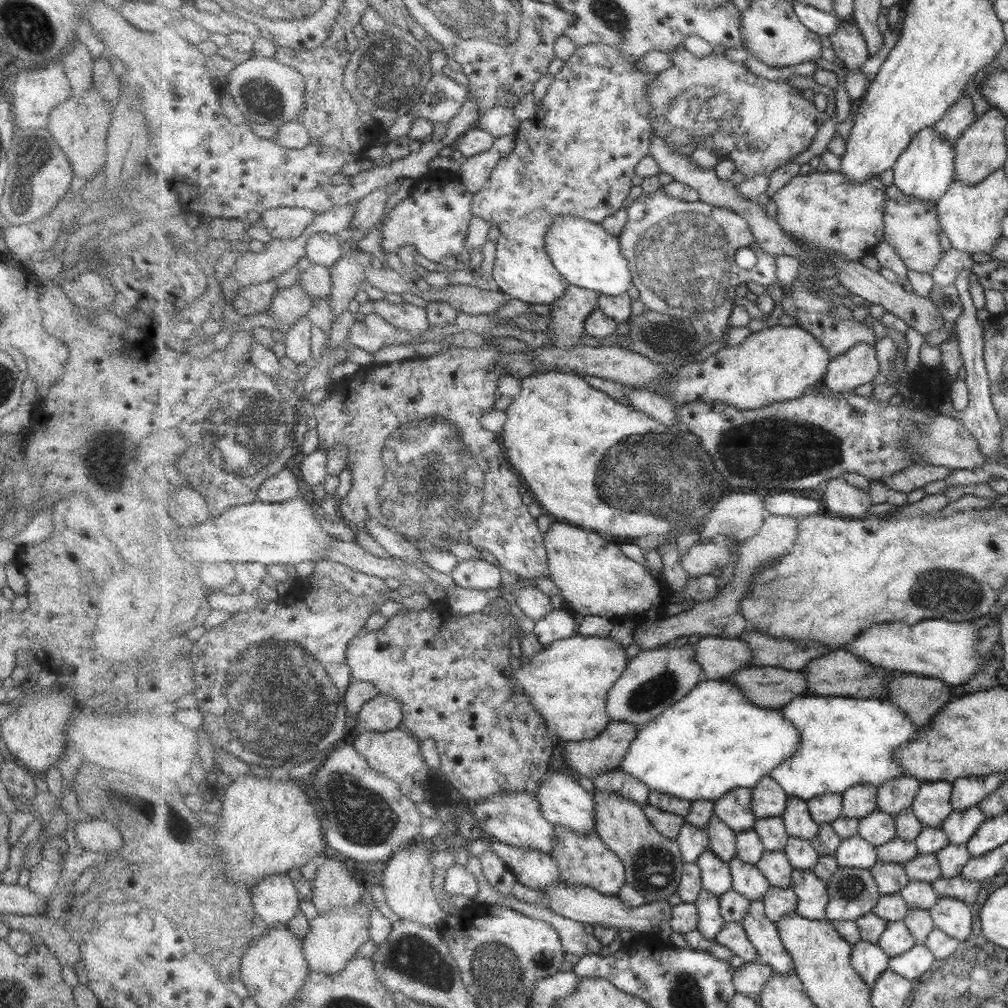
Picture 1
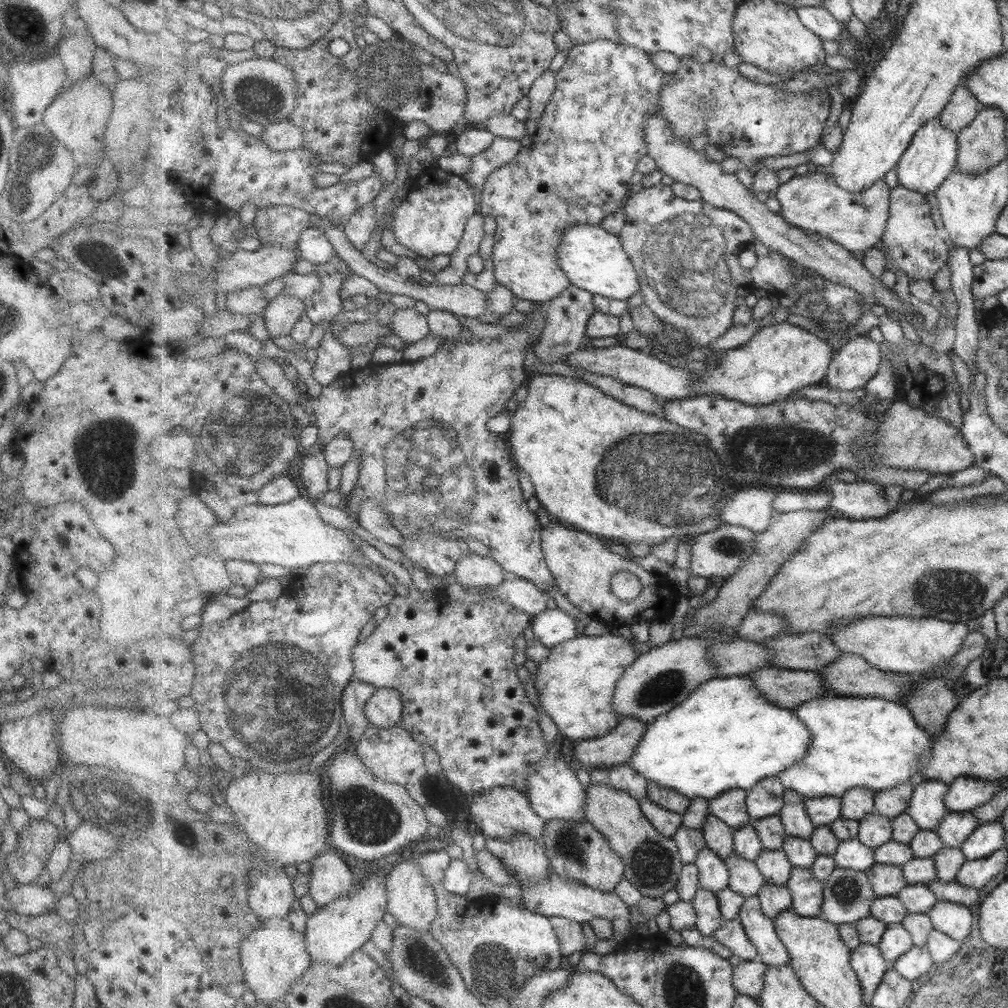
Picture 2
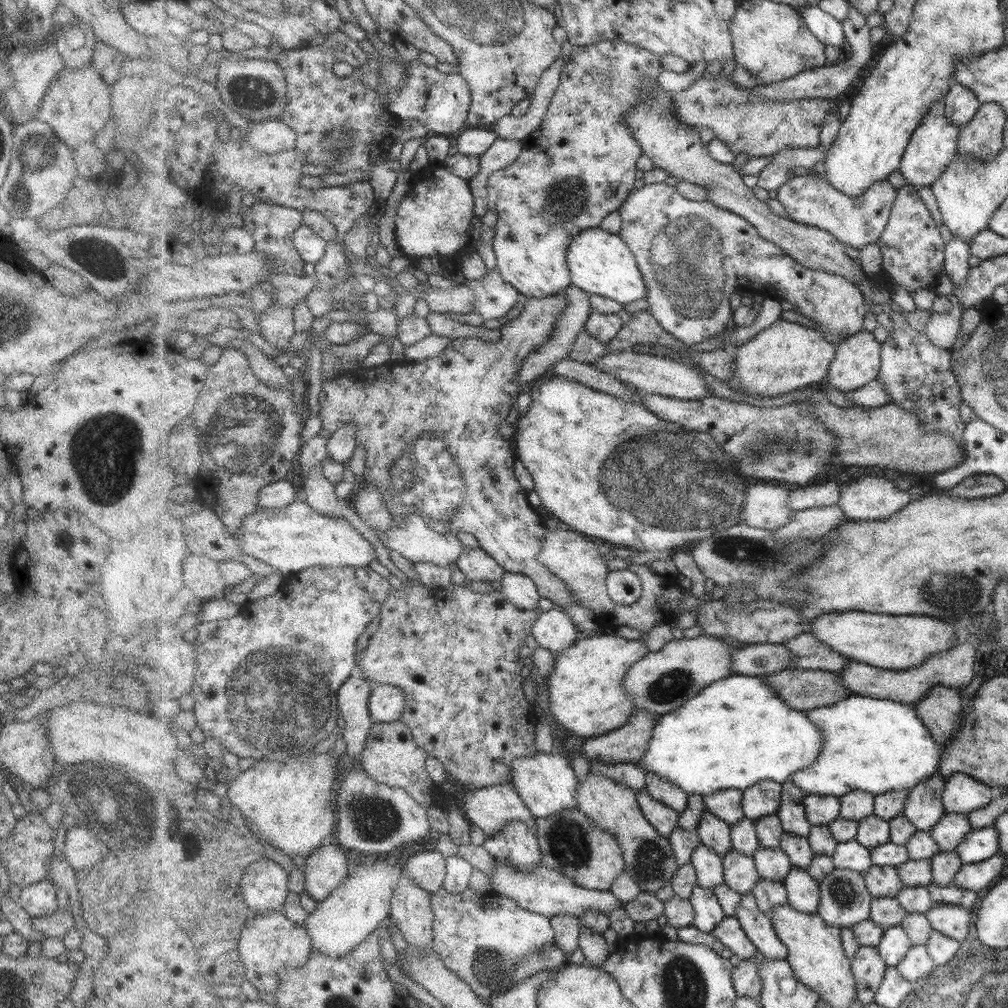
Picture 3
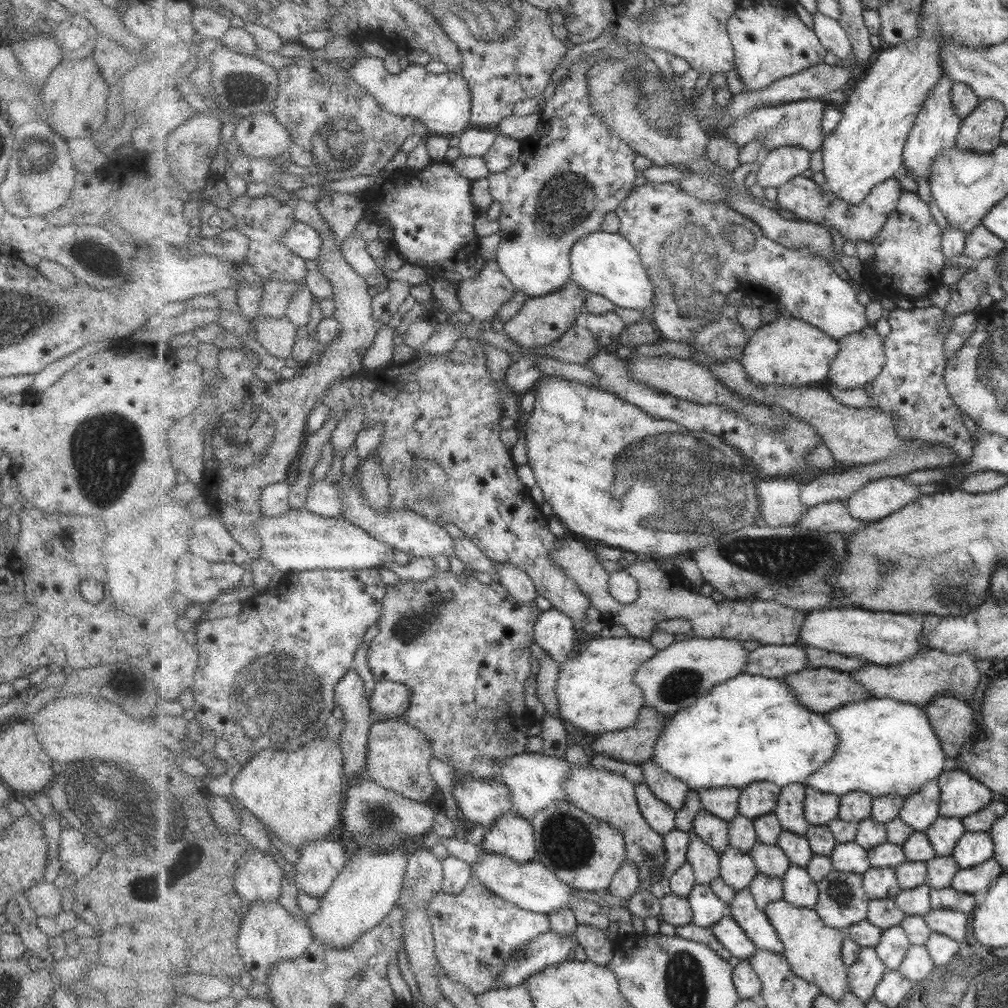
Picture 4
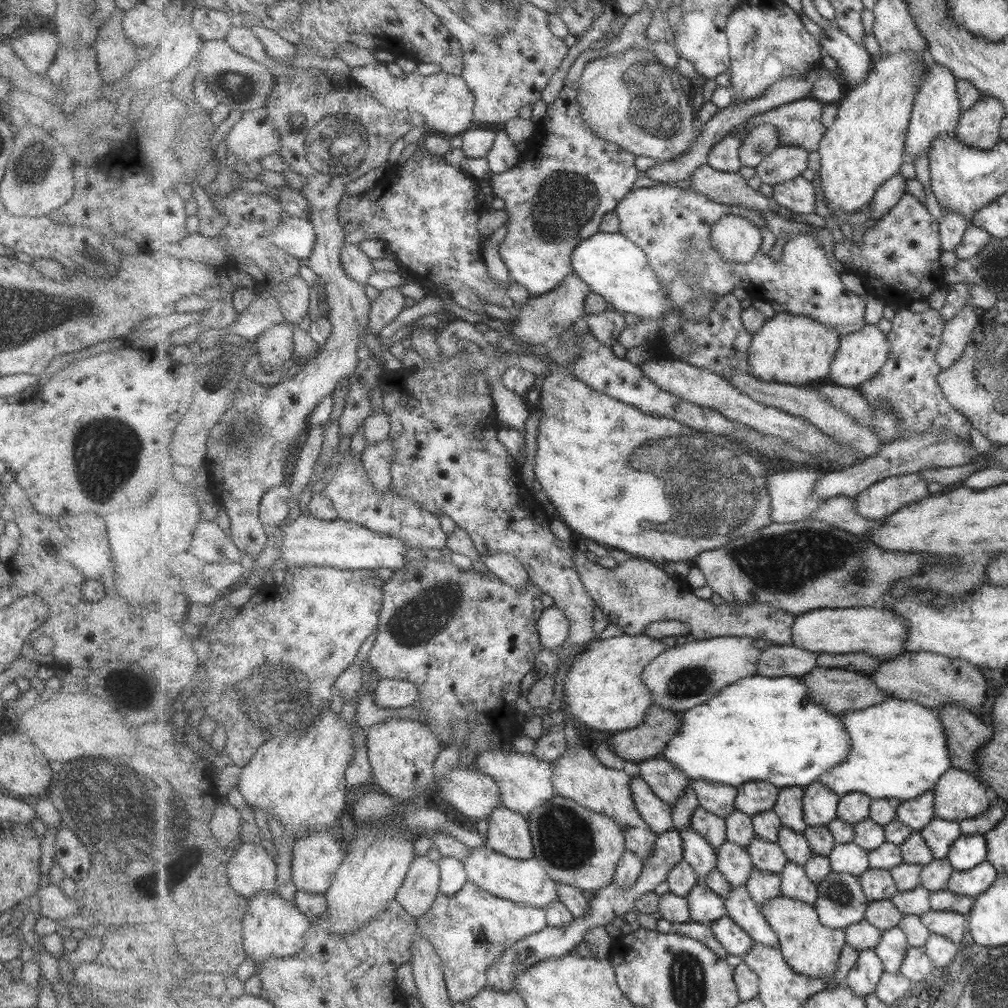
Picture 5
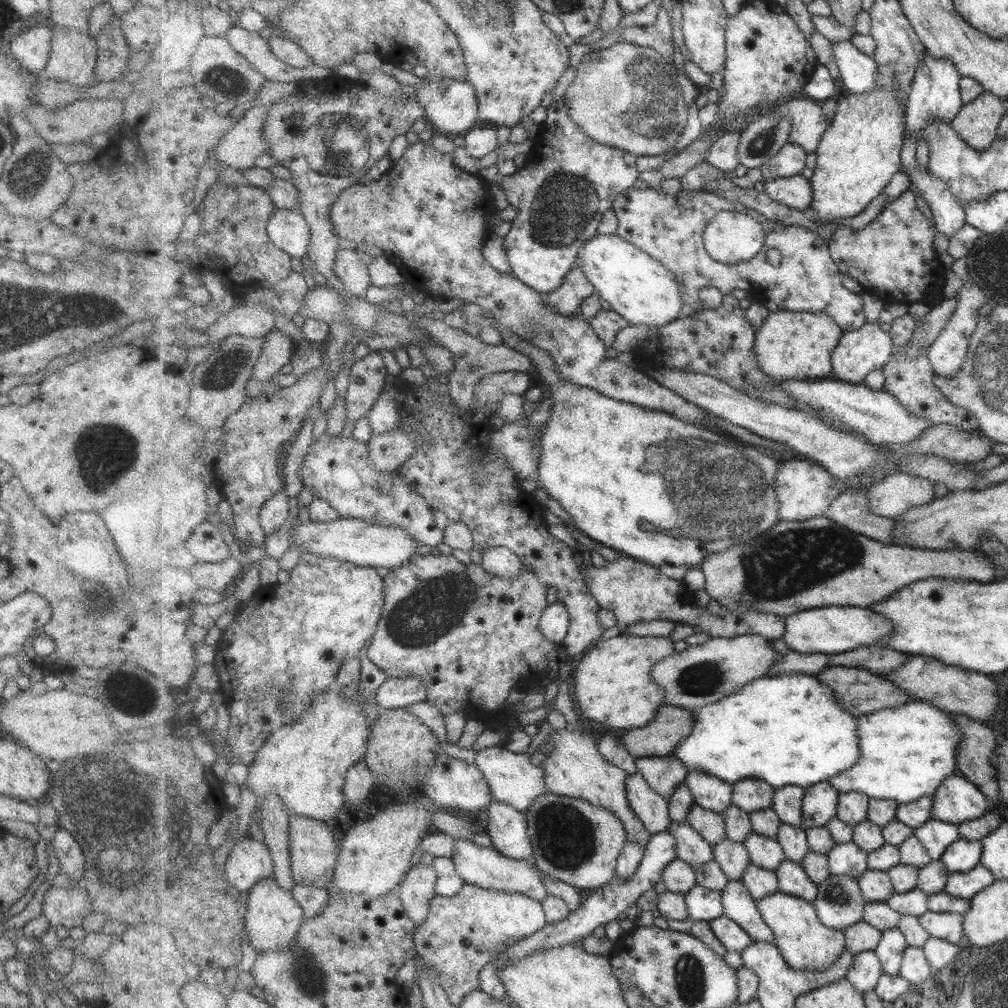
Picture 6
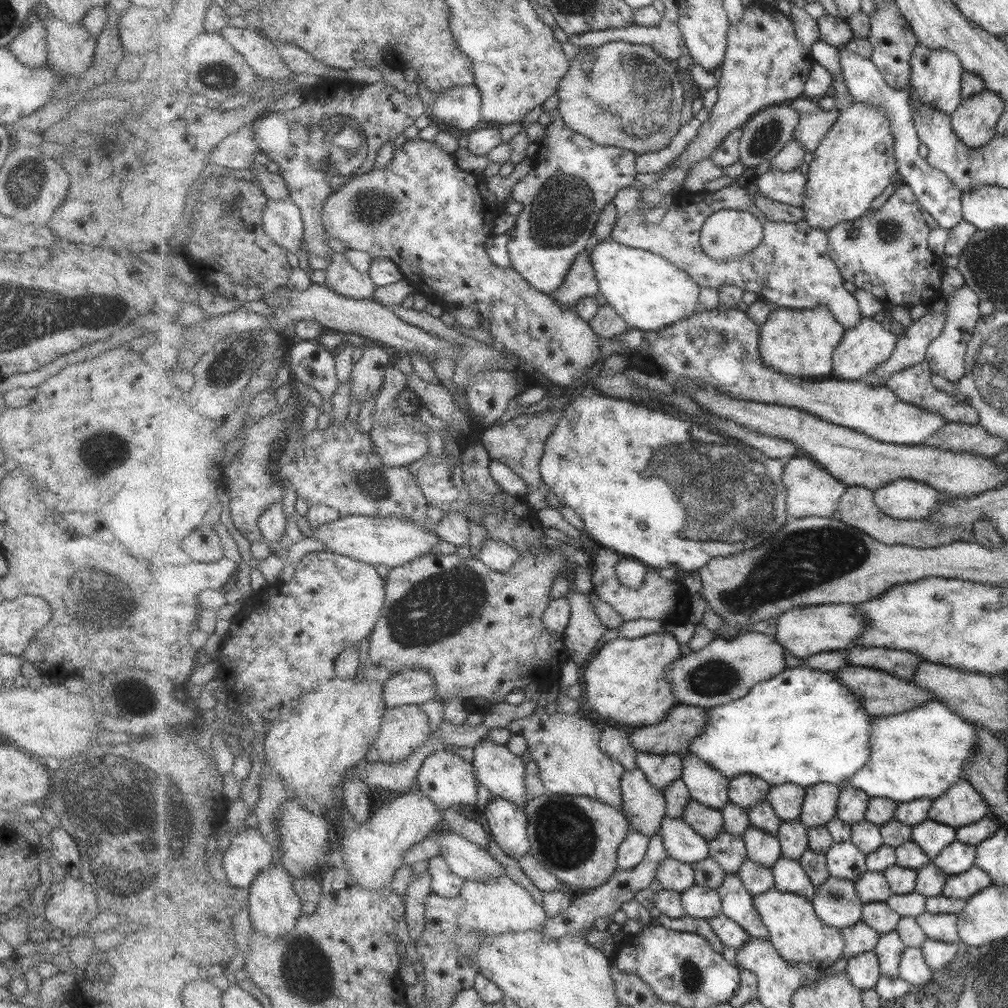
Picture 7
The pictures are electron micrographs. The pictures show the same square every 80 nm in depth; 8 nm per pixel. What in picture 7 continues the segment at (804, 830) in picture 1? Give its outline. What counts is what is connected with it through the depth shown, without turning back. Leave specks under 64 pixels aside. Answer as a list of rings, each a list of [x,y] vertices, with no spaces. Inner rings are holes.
[[[785,783],[771,785],[768,802],[783,821],[799,820],[806,800],[806,787]]]

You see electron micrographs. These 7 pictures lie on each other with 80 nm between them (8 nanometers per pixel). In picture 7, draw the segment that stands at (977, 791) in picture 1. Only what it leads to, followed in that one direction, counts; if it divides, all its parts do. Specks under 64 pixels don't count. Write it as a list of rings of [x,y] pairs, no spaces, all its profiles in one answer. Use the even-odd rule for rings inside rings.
[[[962,778],[941,799],[933,801],[929,819],[958,829],[976,823],[985,814],[984,798]]]

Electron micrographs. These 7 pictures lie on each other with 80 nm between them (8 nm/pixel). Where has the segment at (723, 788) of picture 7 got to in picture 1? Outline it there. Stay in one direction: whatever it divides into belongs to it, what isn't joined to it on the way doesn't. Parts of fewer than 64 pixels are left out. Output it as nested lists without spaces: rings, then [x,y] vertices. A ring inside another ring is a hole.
[[[736,788],[714,802],[715,815],[725,821],[737,833],[754,828],[756,820],[753,813],[751,788]]]

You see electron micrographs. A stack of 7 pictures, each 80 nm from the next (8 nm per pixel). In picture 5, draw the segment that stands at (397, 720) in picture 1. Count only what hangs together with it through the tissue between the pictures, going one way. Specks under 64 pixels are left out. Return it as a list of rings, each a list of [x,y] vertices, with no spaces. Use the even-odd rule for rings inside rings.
[[[380,679],[373,695],[377,707],[382,710],[413,706],[421,692],[417,684],[409,681]]]

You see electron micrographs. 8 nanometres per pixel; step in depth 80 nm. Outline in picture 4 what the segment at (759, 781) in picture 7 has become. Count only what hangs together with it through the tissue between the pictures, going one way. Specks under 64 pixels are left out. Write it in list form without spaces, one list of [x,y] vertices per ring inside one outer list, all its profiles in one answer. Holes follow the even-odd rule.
[[[761,781],[740,791],[740,815],[756,819],[775,812],[782,787],[774,782]]]

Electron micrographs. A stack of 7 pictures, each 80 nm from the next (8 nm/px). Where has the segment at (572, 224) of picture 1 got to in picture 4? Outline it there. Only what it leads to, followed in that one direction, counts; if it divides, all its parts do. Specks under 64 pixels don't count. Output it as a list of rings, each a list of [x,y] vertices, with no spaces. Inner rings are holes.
[[[595,232],[573,247],[572,280],[585,290],[604,296],[621,308],[647,310],[656,306],[656,285],[632,241],[620,233]]]

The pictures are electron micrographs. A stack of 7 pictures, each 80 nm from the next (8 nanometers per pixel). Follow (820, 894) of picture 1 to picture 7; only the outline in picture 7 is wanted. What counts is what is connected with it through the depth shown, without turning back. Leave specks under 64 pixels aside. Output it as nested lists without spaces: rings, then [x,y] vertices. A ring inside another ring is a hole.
[[[781,857],[771,869],[776,882],[775,889],[806,896],[813,900],[817,887],[812,883],[800,861]]]

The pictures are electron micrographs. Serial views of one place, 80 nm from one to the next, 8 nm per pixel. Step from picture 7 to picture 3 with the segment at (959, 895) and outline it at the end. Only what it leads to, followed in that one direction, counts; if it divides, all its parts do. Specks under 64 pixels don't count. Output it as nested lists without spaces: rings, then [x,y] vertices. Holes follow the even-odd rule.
[[[998,853],[981,863],[963,864],[956,874],[954,884],[971,892],[979,892],[985,887],[990,887],[991,882],[998,879],[1005,864],[1007,860]]]

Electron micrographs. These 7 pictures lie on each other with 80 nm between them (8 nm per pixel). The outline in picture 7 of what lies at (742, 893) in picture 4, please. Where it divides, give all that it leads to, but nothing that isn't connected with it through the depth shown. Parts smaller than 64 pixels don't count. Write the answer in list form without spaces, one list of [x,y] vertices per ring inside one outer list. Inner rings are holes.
[[[740,875],[725,877],[718,888],[722,900],[723,913],[740,924],[751,938],[770,938],[770,932],[754,903],[754,894],[749,892]]]

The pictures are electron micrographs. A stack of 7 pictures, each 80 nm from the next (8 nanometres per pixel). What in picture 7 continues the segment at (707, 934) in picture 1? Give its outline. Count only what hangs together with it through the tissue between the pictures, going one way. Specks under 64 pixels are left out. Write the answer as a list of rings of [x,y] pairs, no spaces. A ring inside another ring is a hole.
[[[695,885],[682,893],[686,911],[692,917],[710,919],[723,913],[722,900],[718,890]]]

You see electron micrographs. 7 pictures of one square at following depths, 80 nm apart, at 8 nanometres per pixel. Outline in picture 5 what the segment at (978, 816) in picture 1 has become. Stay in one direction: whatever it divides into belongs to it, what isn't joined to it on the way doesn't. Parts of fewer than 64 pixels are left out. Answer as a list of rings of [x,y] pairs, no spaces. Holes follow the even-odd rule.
[[[934,818],[920,833],[932,848],[935,859],[944,859],[952,850],[956,840],[961,838],[960,822]]]

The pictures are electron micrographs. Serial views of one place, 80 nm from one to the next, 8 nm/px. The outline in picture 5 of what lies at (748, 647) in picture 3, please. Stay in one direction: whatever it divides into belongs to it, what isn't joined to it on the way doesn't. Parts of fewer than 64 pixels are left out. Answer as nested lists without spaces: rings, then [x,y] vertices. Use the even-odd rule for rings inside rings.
[[[775,645],[762,649],[760,662],[757,663],[757,675],[768,678],[783,678],[783,676],[805,677],[815,670],[818,653],[803,650],[791,645]]]

